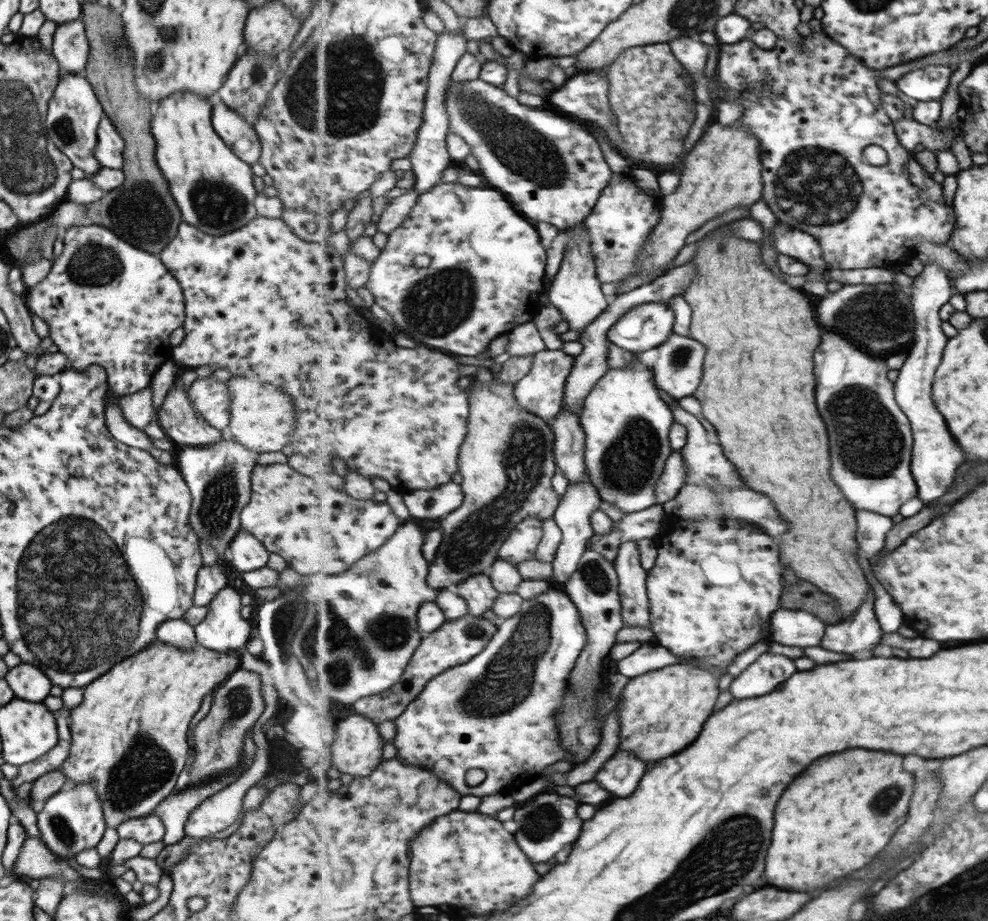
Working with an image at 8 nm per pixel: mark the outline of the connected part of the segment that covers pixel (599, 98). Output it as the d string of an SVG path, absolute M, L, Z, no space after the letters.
M604 66L599 70L587 71L582 75L579 73L573 74L565 86L553 91L550 97L550 103L556 110L563 111L568 116L574 115L578 119L582 119L588 124L595 124L605 134L611 145L623 155L623 152L619 150L620 144L622 144L622 135L617 128L617 116L612 111L611 103L609 101L609 78L607 78L608 66Z

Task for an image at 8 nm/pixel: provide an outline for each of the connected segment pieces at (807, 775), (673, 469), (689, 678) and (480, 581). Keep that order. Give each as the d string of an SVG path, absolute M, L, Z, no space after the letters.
M849 750L825 756L825 760L815 760L789 784L781 804L777 806L773 844L769 848L765 876L773 886L783 890L815 892L817 888L831 884L831 880L843 878L867 866L904 826L916 785L917 775L905 770L903 756L893 752Z
M675 450L667 459L666 469L656 484L656 504L673 500L686 484L687 469L682 450Z
M679 663L629 680L620 706L621 750L633 750L647 762L671 758L693 744L722 693L715 672Z
M489 572L469 577L463 583L458 583L454 589L467 602L469 613L475 617L491 615L493 604L500 593L494 587Z

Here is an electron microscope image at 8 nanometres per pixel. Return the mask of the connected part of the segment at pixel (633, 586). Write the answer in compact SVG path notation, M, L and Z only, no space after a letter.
M637 541L624 543L615 560L620 578L624 621L629 627L651 626L652 612L648 595L648 570L643 568Z

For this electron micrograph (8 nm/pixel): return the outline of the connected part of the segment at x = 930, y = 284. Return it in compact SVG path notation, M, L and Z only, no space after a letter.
M927 264L924 271L914 277L911 289L917 338L896 379L896 401L912 421L912 471L918 484L918 496L923 500L939 500L955 482L957 468L965 462L965 450L955 442L943 414L933 402L934 379L949 340L944 334L944 320L940 317L940 310L956 293L956 288L951 287L951 279L949 272L940 264Z

